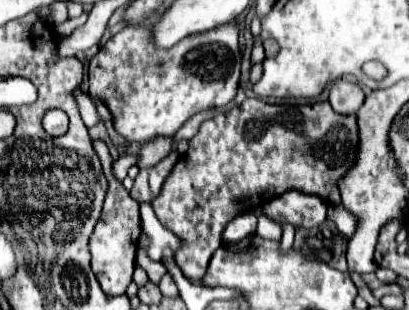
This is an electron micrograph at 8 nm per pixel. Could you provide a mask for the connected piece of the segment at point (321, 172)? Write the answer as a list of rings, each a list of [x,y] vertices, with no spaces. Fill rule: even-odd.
[[[247,98],[241,106],[203,122],[195,138],[191,138],[187,154],[179,158],[173,172],[165,180],[161,194],[153,200],[153,210],[159,222],[183,240],[183,246],[175,252],[175,262],[185,278],[191,282],[201,282],[209,266],[209,258],[221,246],[221,232],[227,222],[239,214],[261,208],[265,202],[269,202],[267,198],[275,198],[287,190],[299,190],[305,194],[317,194],[327,204],[341,202],[337,180],[355,162],[357,144],[357,118],[333,112],[329,102],[287,106],[265,104],[259,98]]]

